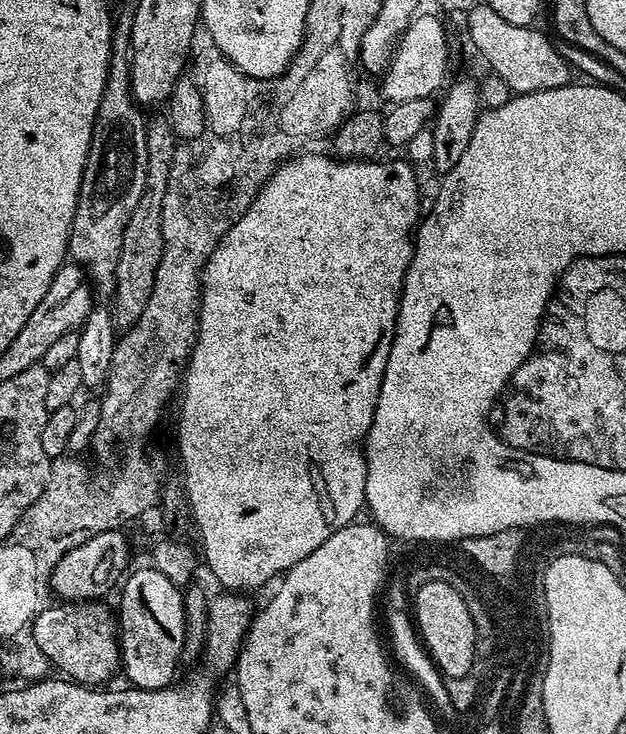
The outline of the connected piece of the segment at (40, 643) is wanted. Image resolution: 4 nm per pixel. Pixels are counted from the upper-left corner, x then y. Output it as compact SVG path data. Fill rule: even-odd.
M56 602L33 622L30 639L57 673L85 686L104 686L121 667L118 620L104 602Z

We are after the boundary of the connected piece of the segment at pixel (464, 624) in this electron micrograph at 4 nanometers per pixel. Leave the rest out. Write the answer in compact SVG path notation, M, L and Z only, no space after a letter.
M428 584L424 592L415 595L414 623L424 648L442 677L462 678L471 670L475 662L475 627L464 613L460 596L456 596L452 588L444 588L444 584Z

